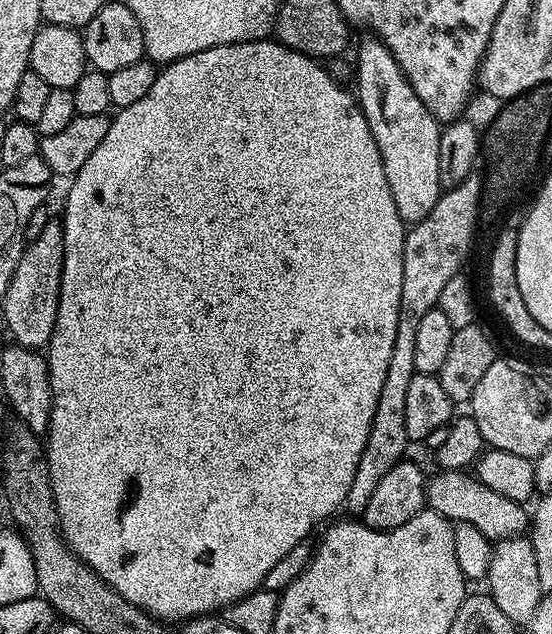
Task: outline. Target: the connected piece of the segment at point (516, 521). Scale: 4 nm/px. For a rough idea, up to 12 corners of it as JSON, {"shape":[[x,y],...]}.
{"shape":[[467,472],[426,479],[426,505],[487,540],[526,535],[529,510]]}

